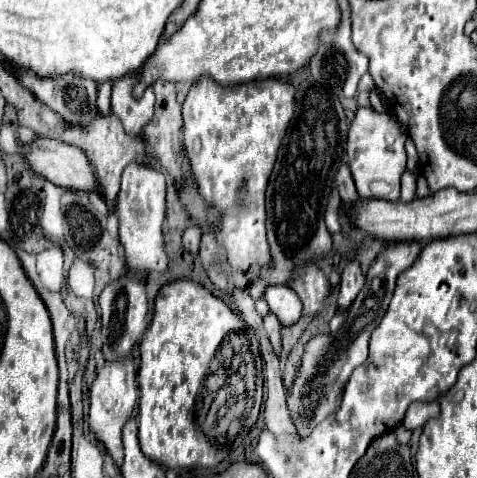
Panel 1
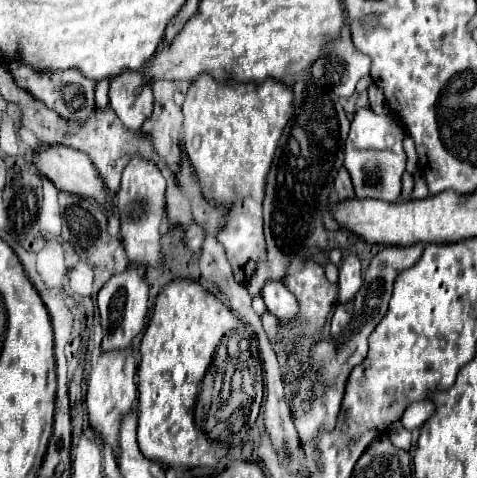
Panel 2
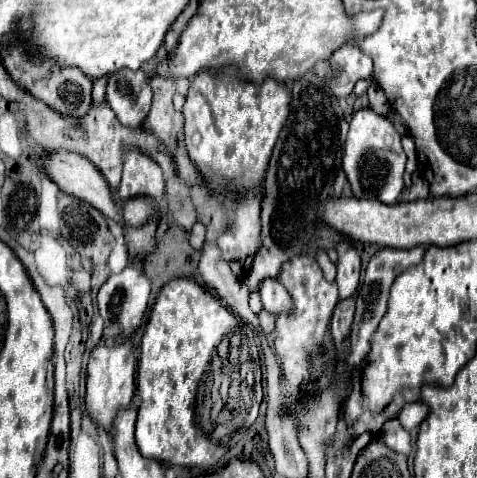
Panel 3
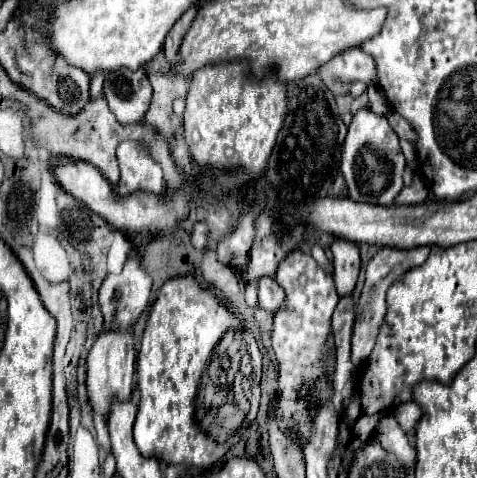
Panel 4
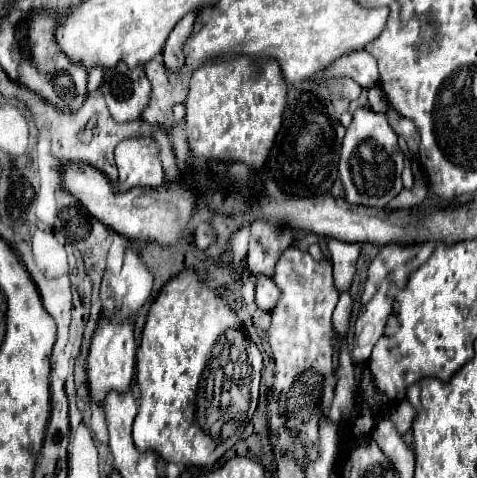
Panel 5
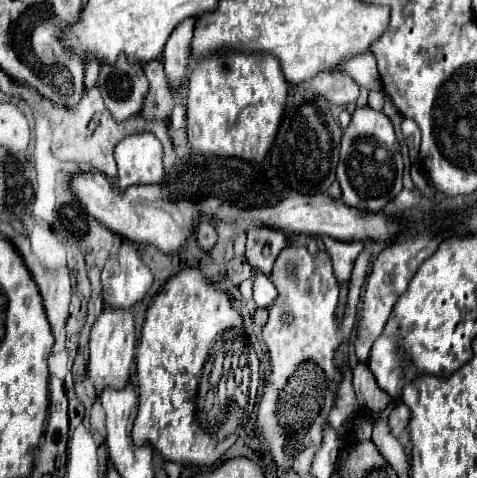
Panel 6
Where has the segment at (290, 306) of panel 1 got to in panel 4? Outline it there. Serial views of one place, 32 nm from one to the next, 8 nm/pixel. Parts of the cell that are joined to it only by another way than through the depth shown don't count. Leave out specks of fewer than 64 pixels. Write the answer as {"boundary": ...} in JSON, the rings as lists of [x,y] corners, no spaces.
{"boundary":[[[260,278],[258,280],[258,304],[260,308],[268,310],[268,312],[276,312],[276,308],[280,308],[284,300],[284,290],[278,288],[274,278]]]}

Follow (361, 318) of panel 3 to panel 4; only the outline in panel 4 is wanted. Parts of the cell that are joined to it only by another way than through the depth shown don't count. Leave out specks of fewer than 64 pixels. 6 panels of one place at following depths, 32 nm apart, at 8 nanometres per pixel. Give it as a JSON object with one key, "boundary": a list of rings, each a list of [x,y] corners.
{"boundary":[[[426,244],[426,246],[416,246],[416,248],[410,248],[410,250],[404,250],[404,248],[392,248],[392,246],[384,246],[380,248],[380,252],[370,260],[370,264],[366,266],[366,282],[364,282],[364,288],[358,296],[358,310],[356,310],[356,320],[354,320],[354,332],[352,332],[352,364],[358,366],[360,362],[364,362],[374,344],[376,344],[376,338],[380,334],[380,328],[384,324],[384,318],[388,314],[388,302],[386,302],[386,292],[388,288],[398,282],[404,272],[420,266],[426,262],[428,254],[430,254],[432,246]]]}

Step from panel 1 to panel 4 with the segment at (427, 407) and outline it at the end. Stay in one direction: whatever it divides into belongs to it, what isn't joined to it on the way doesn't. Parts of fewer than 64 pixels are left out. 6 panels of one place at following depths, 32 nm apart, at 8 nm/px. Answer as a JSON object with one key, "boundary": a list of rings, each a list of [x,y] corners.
{"boundary":[[[404,402],[400,404],[400,408],[396,408],[392,412],[392,416],[396,418],[396,422],[400,424],[400,428],[404,432],[410,432],[416,424],[416,420],[420,418],[420,408],[416,408],[416,404],[410,404],[410,402]]]}

